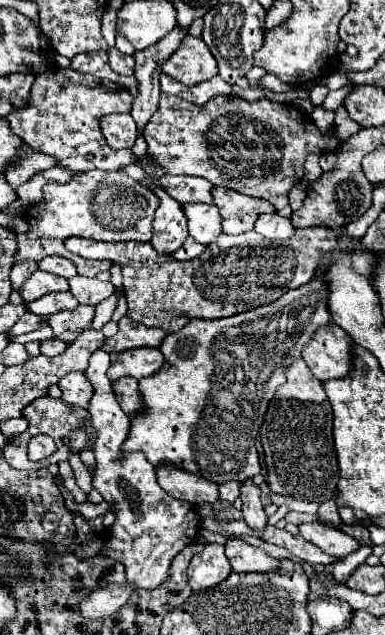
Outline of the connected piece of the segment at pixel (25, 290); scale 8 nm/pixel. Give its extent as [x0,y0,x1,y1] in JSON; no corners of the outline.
[20,271,68,303]

